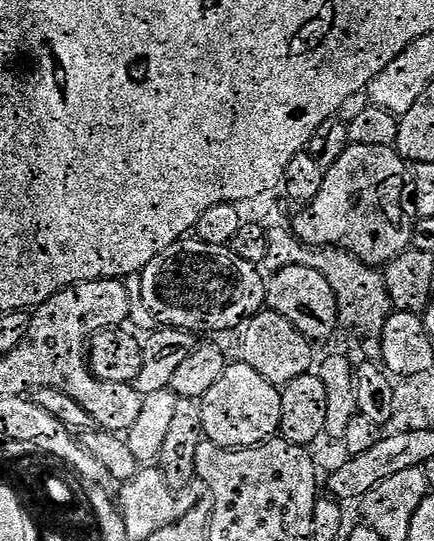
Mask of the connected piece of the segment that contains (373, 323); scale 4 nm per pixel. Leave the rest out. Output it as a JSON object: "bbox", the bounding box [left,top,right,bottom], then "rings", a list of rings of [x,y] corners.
{"bbox":[262,226,393,337],"rings":[[[280,226],[267,229],[269,246],[265,249],[262,267],[268,273],[281,270],[285,266],[309,266],[309,270],[317,270],[317,274],[325,277],[325,282],[333,286],[333,294],[339,307],[339,322],[351,332],[360,332],[360,337],[376,336],[383,331],[385,322],[393,313],[389,290],[385,286],[385,278],[378,267],[361,262],[352,252],[344,248],[314,248],[311,244],[301,242],[295,237],[290,227]]]}

